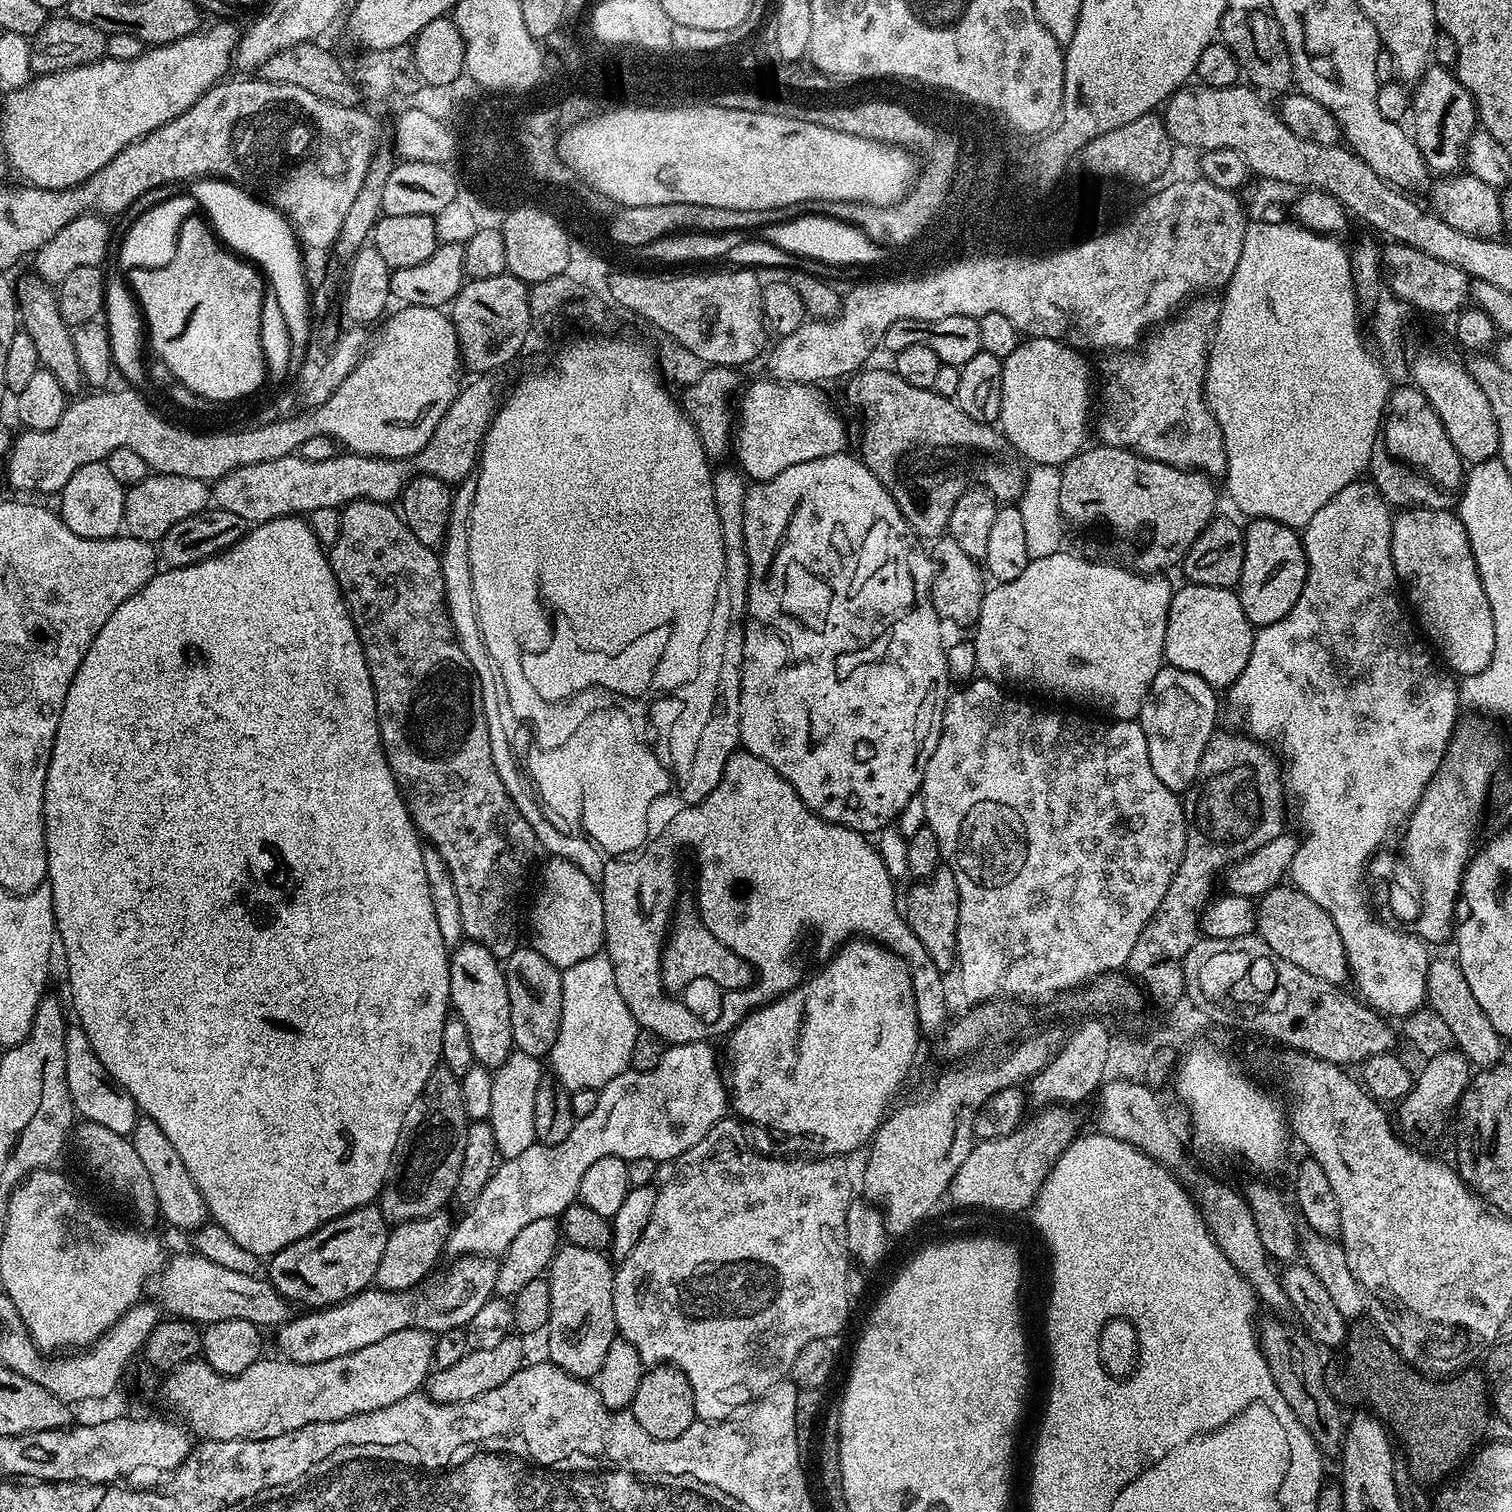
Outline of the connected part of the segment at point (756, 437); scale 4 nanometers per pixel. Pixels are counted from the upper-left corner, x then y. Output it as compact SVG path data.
M771 378L763 379L743 389L738 400L738 423L734 428L734 460L736 456L739 471L749 481L769 480L774 474L782 474L782 470L790 470L790 466L798 466L798 462L826 458L847 449L848 428L817 385L782 384Z

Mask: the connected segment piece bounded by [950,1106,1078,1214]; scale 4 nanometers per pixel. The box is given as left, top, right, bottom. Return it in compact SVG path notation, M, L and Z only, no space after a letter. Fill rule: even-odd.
M1048 1106L1037 1112L1040 1113L1033 1120L1025 1119L1008 1136L973 1143L966 1162L958 1166L958 1174L952 1179L950 1200L952 1196L957 1209L987 1210L995 1214L1031 1209L1042 1182L1046 1182L1058 1158L1078 1135L1071 1107Z

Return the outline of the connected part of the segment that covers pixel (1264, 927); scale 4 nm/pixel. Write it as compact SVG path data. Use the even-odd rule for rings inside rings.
M1277 886L1259 897L1255 905L1256 932L1278 958L1286 958L1286 962L1298 966L1298 970L1306 970L1306 974L1314 974L1314 978L1322 978L1322 982L1347 985L1350 980L1348 959L1334 918L1330 918L1314 898L1302 894L1295 886L1284 887Z

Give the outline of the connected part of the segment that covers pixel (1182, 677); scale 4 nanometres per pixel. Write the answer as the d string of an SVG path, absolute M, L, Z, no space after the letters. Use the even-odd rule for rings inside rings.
M1161 666L1158 674L1154 674L1154 682L1142 702L1138 723L1146 734L1146 750L1150 750L1150 766L1154 766L1154 774L1158 774L1162 786L1166 786L1174 793L1187 792L1188 787L1194 782L1198 766L1202 762L1202 754L1210 738L1217 731L1216 696L1217 689L1211 688L1202 678L1198 678L1198 674L1190 670Z

